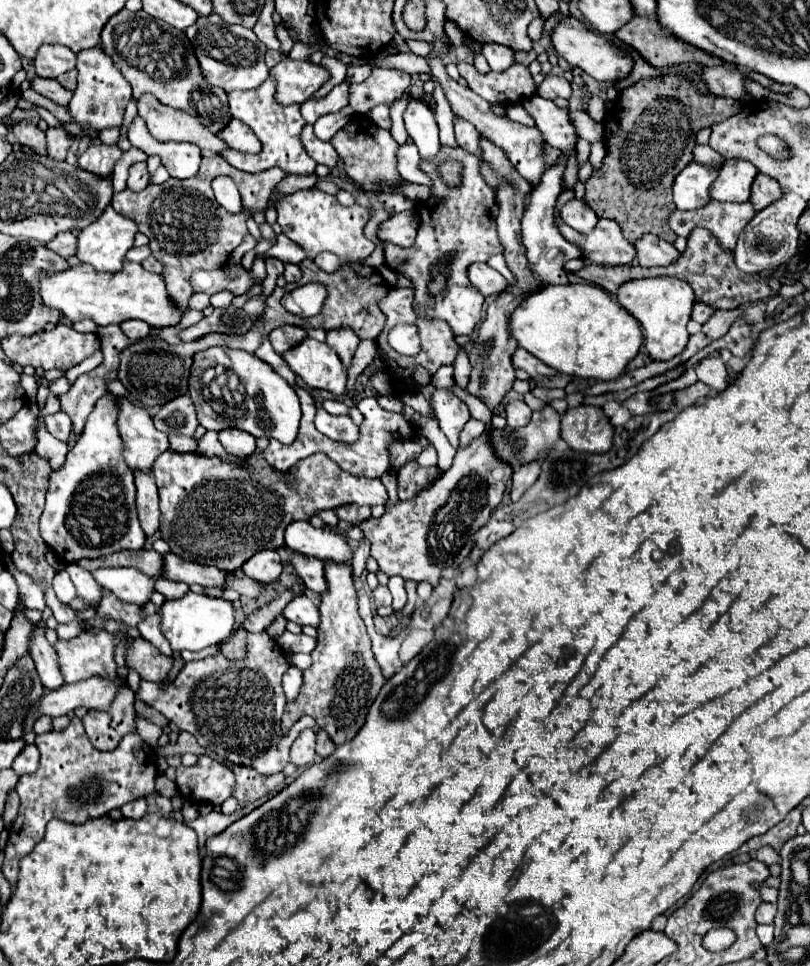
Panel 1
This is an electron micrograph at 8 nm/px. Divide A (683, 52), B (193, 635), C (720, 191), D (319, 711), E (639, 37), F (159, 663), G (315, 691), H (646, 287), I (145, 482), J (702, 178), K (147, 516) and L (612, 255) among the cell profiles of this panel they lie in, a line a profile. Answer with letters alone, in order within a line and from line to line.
A E
B
C
D G
F
H
I K
J
L

